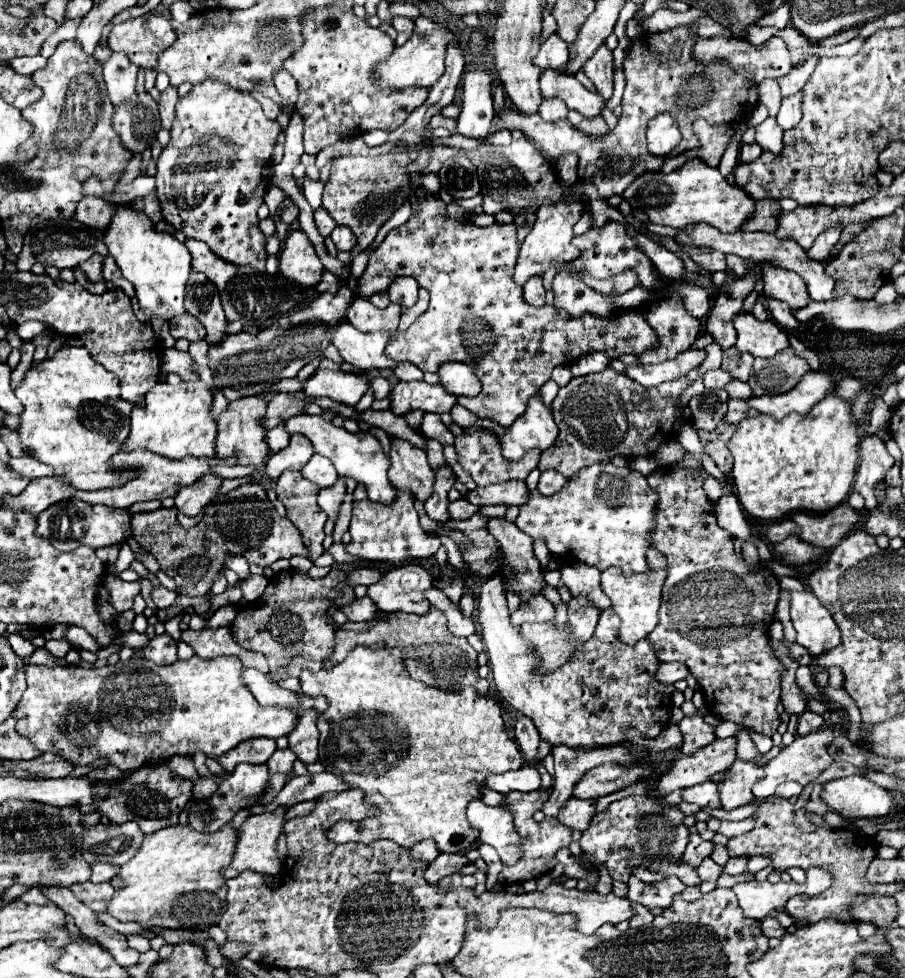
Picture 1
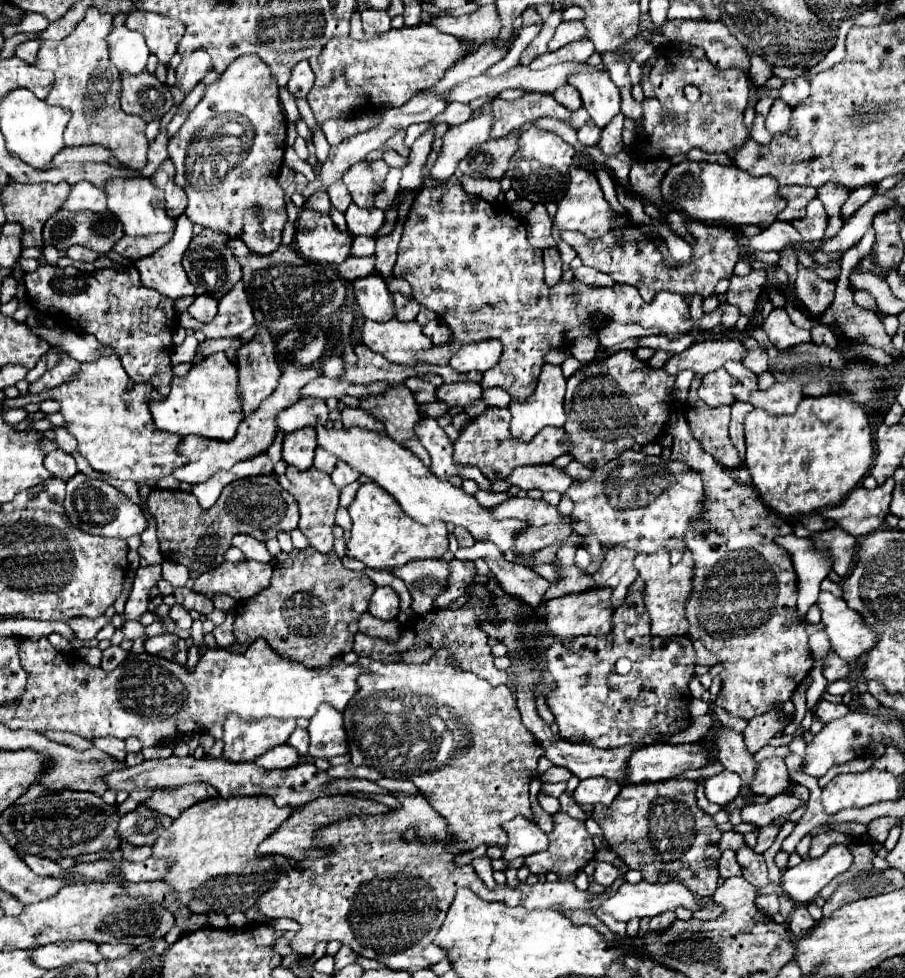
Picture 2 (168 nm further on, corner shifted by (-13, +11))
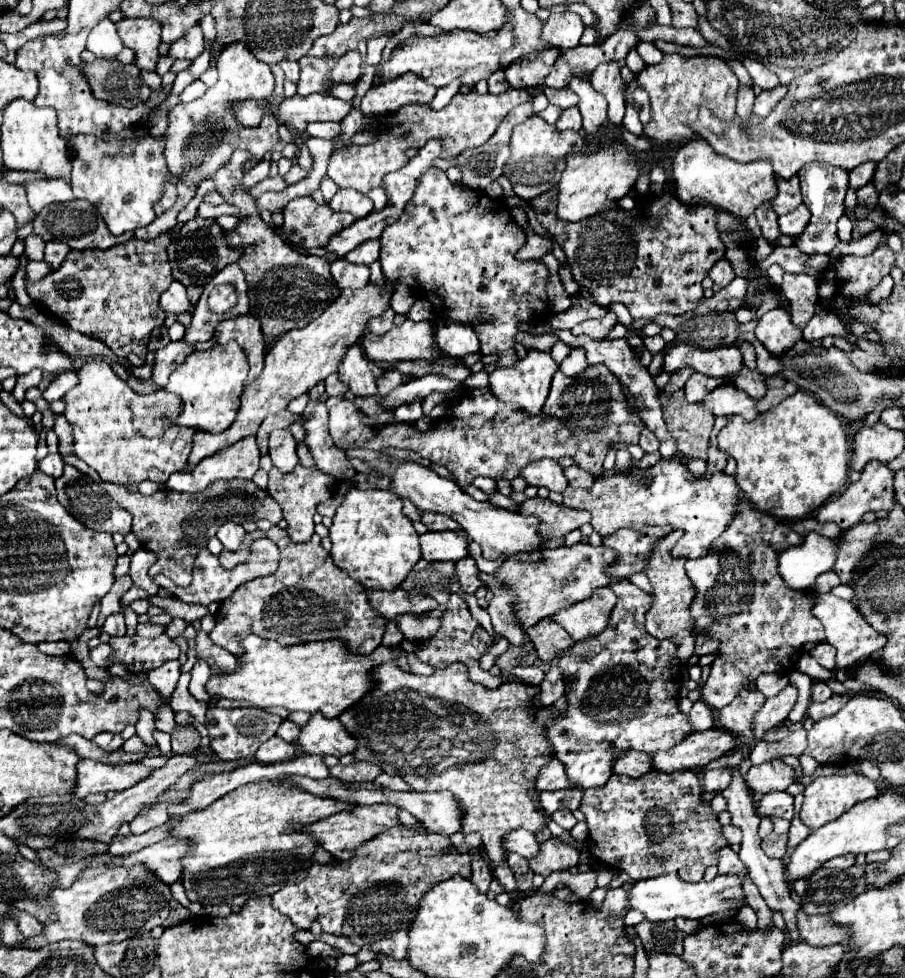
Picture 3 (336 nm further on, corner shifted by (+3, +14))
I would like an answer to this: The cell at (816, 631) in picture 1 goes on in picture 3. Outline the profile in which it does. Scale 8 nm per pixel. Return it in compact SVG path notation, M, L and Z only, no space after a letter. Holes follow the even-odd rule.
M816 594L812 614L824 624L826 642L832 644L836 648L836 652L838 652L836 670L848 668L848 666L852 666L852 664L856 664L856 662L860 662L864 658L870 658L886 642L886 638L882 634L878 634L876 630L872 630L872 626L868 626L868 622L864 622L864 618L858 614L858 610L848 600L840 600L840 598L832 596L832 594Z

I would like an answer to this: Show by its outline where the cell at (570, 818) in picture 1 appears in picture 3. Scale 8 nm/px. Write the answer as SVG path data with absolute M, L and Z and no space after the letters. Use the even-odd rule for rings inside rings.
M618 580L610 584L618 602L610 614L610 622L598 636L590 640L574 642L572 648L562 652L560 668L566 680L566 702L568 708L554 718L554 724L546 730L548 740L554 746L556 758L566 766L566 776L570 784L578 790L602 788L612 776L612 754L616 750L640 750L654 754L658 750L668 750L684 736L688 736L690 724L688 716L678 710L678 698L682 688L682 662L676 656L676 646L672 642L662 642L652 638L644 628L644 614L648 610L650 596L634 586L632 582Z

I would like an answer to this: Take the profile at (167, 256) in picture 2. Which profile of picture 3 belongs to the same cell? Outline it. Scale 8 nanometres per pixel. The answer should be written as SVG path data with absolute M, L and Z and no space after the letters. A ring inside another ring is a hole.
M172 280L168 290L164 290L160 294L160 308L164 312L174 312L174 314L190 312L190 302L186 298L186 288L180 282Z

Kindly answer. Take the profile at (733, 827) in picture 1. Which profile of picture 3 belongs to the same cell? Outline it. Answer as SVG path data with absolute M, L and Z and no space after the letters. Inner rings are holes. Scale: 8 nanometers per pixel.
M768 792L758 802L758 812L756 814L760 818L778 816L778 818L792 820L792 816L794 816L794 796L790 796L786 792Z

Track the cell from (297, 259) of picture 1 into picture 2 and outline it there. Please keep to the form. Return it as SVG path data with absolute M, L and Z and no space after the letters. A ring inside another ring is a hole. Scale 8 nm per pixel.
M304 207L296 227L296 249L300 257L340 265L350 255L354 235L338 231L328 213Z

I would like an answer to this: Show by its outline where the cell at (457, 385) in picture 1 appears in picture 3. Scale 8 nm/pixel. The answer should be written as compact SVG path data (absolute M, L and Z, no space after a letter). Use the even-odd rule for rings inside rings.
M448 320L438 322L438 346L442 354L452 358L464 358L480 352L480 344L472 326L458 326L458 322Z

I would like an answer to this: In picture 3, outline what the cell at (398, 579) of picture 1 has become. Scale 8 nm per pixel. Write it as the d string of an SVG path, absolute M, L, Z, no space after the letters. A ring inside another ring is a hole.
M466 558L464 562L456 562L456 576L460 582L460 588L464 594L474 594L482 582L478 580L478 568L472 558Z

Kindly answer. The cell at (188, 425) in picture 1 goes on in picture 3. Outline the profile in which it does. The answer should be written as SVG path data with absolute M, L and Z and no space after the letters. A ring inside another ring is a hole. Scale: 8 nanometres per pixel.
M230 342L226 346L214 346L204 352L192 352L182 366L178 366L170 374L170 382L164 386L166 392L176 392L182 398L182 408L176 418L164 416L162 422L166 426L178 424L178 426L190 426L208 434L220 434L224 432L236 418L236 412L240 408L240 394L242 394L242 382L248 376L248 362L244 358L244 352L236 342Z

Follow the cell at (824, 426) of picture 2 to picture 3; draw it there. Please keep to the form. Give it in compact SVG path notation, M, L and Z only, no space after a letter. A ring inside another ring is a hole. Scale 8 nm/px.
M796 392L788 396L778 406L762 412L760 418L752 422L746 422L740 414L730 416L728 424L718 432L718 446L738 462L736 482L746 498L758 510L782 520L800 520L822 506L832 494L840 492L848 480L850 458L854 452L844 420L808 392Z

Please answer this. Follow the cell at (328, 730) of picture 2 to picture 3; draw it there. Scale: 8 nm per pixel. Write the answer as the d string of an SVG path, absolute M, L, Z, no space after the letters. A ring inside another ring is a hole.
M314 712L306 726L300 728L298 746L306 754L332 754L336 758L356 750L356 740L344 730L338 718L324 718Z

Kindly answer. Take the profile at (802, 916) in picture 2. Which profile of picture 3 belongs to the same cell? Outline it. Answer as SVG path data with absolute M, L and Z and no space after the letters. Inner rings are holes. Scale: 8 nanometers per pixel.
M802 910L796 914L796 928L800 942L806 942L810 946L828 946L828 944L840 944L840 934L828 926L828 916L808 916Z

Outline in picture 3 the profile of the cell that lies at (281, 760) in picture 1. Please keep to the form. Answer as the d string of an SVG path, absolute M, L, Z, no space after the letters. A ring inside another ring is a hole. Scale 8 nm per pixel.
M284 720L284 722L280 724L280 728L278 728L278 736L280 736L282 740L286 740L286 742L296 742L298 732L300 732L300 728L298 728L294 722L290 722L290 720Z

